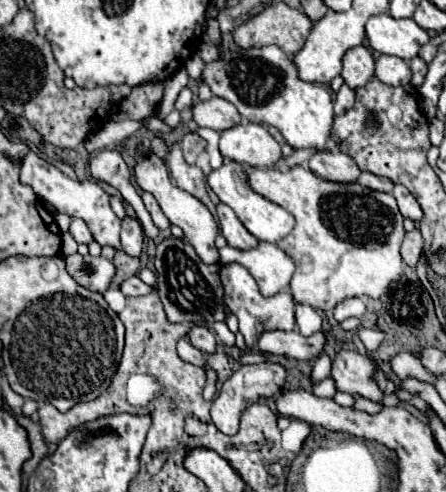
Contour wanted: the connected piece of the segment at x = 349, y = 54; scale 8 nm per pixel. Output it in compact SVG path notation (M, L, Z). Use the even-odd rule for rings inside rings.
M357 46L345 52L341 76L349 88L355 90L359 86L365 86L367 80L373 76L373 72L375 72L375 60L369 48Z

